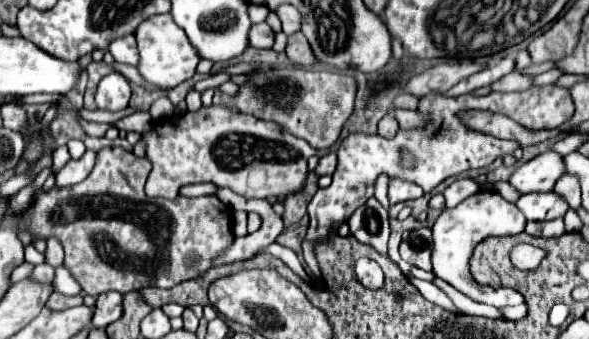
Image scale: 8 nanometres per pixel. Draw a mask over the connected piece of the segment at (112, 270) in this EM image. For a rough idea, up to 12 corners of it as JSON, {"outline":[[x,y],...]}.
{"outline":[[96,155],[24,213],[88,295],[170,289],[234,241],[218,197],[148,201],[150,161]]}

